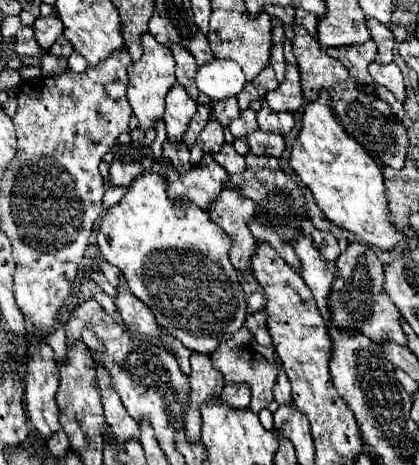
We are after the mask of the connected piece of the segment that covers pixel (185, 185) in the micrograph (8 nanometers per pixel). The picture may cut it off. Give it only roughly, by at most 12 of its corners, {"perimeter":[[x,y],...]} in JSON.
{"perimeter":[[212,156],[188,172],[166,170],[170,198],[202,210],[226,180]]}

